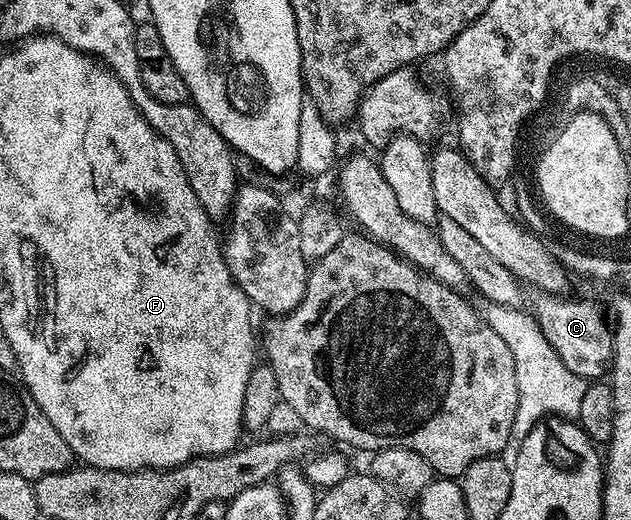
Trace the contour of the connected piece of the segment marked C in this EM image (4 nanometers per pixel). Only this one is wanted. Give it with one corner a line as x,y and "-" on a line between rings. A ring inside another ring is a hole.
546,294
536,297
533,315
545,338
549,338
549,346
557,350
557,356
565,362
565,366
569,366
569,370
582,380
602,381
615,363
615,337
608,317
606,320
602,310
591,300
571,300

